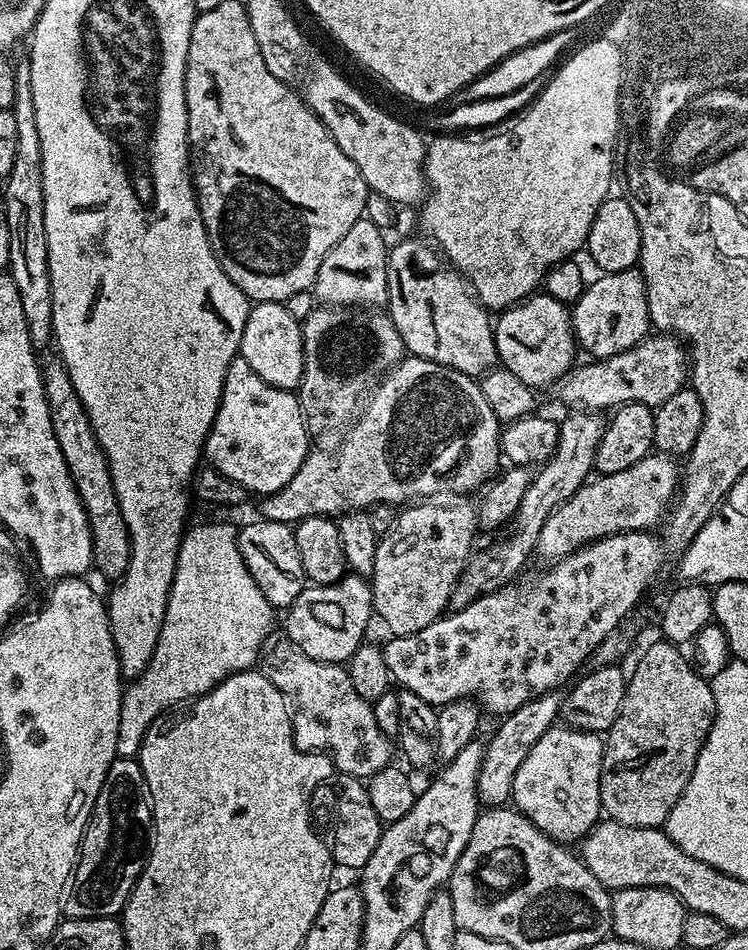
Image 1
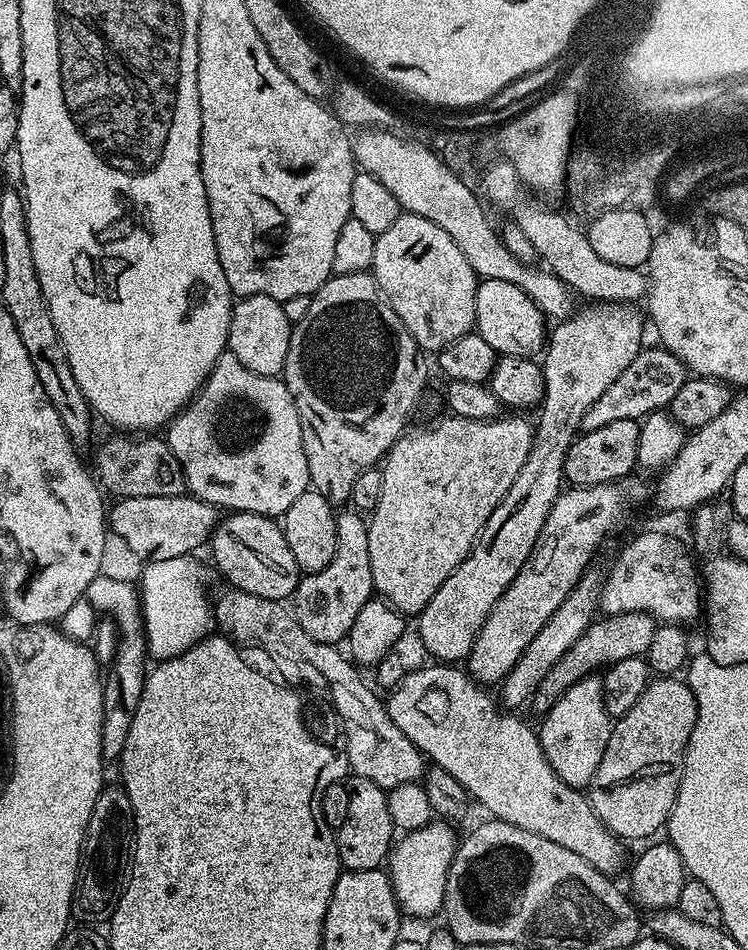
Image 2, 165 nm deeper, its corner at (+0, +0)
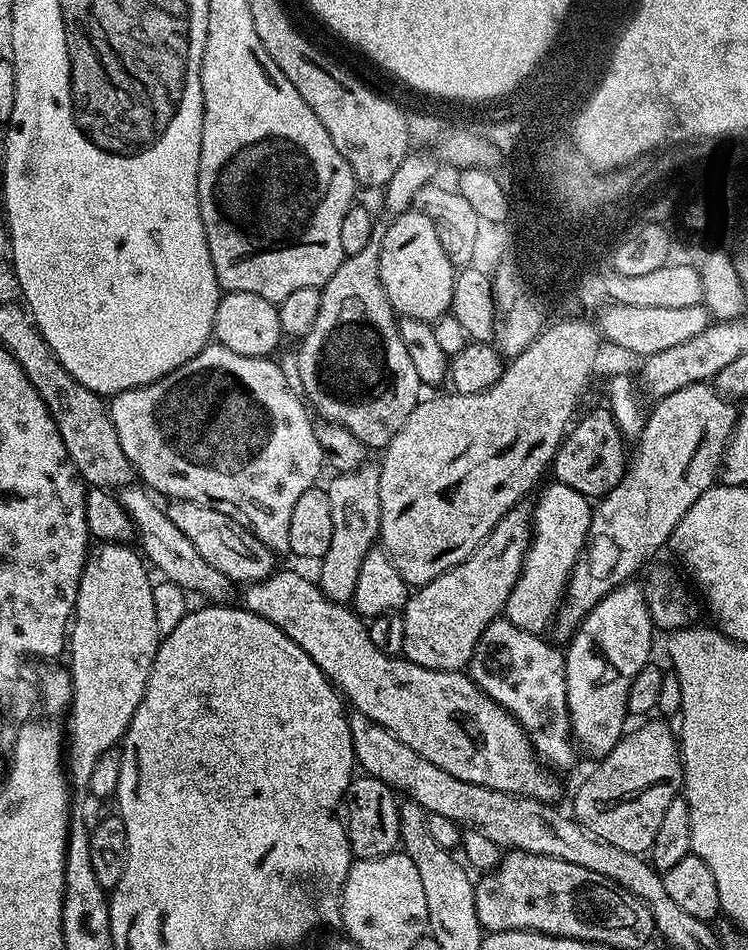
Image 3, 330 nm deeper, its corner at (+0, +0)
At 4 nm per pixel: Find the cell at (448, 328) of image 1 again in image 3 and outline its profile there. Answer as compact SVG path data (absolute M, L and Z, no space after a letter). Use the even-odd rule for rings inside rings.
M415 210L399 213L393 219L392 225L384 231L380 240L380 277L393 312L401 317L409 316L435 322L441 316L449 315L454 298L456 273L457 269L450 262L450 258L446 258L446 250L442 250L442 242L438 242L438 230L434 230L434 222L430 222L426 214Z

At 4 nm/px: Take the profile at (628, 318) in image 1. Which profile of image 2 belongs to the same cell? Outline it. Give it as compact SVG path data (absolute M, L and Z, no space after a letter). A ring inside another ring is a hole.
M596 302L591 306L584 306L581 310L573 311L572 315L559 321L555 325L556 329L551 329L550 335L546 340L546 351L543 353L542 367L544 370L544 399L539 405L540 421L537 419L534 424L534 435L532 445L530 446L530 454L526 454L526 462L522 462L522 470L518 470L518 478L514 478L514 483L510 485L510 490L506 490L506 494L502 498L502 502L498 502L498 506L494 510L494 514L490 514L490 518L486 522L486 526L480 531L480 536L476 543L472 545L472 552L465 560L457 566L454 574L450 574L450 578L446 578L446 582L442 582L442 586L438 586L438 594L434 594L434 598L430 598L430 602L426 602L426 606L418 614L420 620L420 640L424 643L424 648L433 657L436 662L464 662L467 661L470 650L474 646L474 642L478 638L478 630L482 630L482 622L486 622L486 618L490 614L490 610L494 610L494 602L498 602L498 598L502 598L502 594L506 594L506 586L510 586L510 582L514 582L514 578L518 578L518 570L522 570L522 566L526 566L526 558L530 558L530 550L534 550L534 542L538 542L538 534L542 534L542 525L546 523L546 514L550 514L550 506L554 506L554 502L560 496L562 489L566 484L564 475L564 463L566 462L566 454L570 450L570 446L575 442L578 433L581 431L580 423L584 419L587 410L594 402L598 401L603 393L611 385L614 380L634 361L636 355L642 349L644 343L644 324L646 328L646 320L643 315L640 316L635 312L632 304L607 304L605 302Z

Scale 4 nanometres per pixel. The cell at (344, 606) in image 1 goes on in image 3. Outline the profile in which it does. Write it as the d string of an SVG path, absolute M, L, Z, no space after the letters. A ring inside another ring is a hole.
M366 462L353 472L341 472L331 477L333 480L326 484L326 491L330 498L330 515L334 526L334 535L330 537L330 550L318 562L320 576L318 583L322 594L339 604L348 604L354 594L354 586L358 586L358 574L362 567L362 558L370 554L370 550L377 547L380 535L380 469L375 463Z

